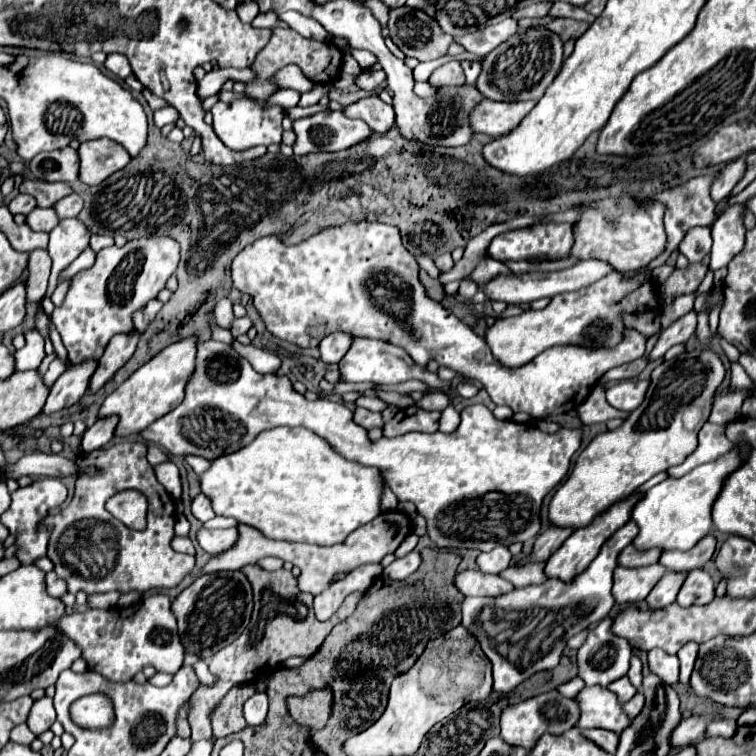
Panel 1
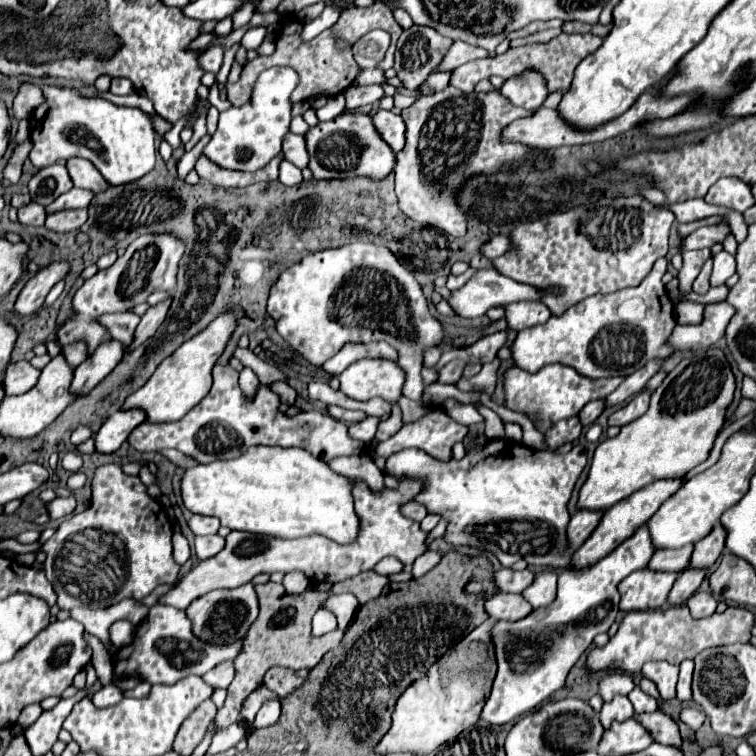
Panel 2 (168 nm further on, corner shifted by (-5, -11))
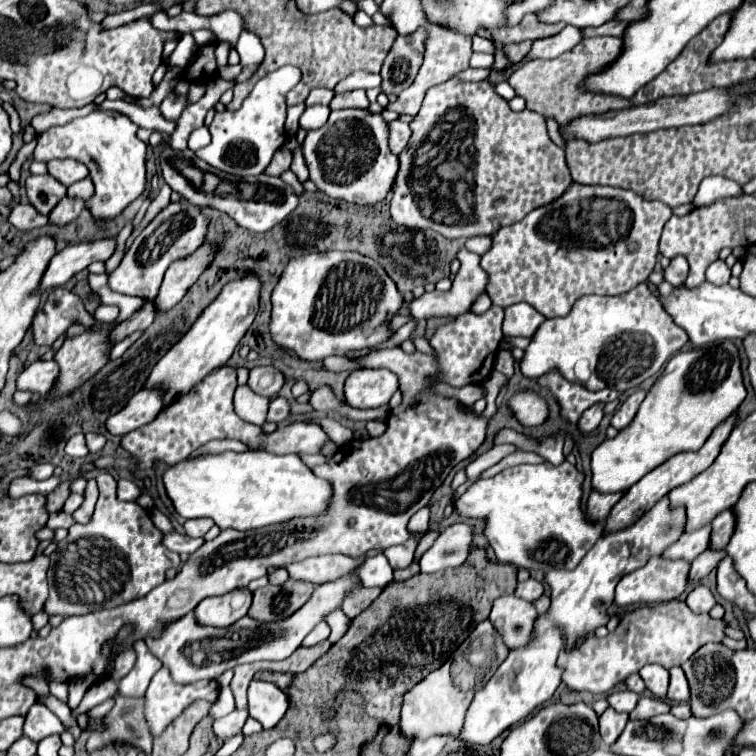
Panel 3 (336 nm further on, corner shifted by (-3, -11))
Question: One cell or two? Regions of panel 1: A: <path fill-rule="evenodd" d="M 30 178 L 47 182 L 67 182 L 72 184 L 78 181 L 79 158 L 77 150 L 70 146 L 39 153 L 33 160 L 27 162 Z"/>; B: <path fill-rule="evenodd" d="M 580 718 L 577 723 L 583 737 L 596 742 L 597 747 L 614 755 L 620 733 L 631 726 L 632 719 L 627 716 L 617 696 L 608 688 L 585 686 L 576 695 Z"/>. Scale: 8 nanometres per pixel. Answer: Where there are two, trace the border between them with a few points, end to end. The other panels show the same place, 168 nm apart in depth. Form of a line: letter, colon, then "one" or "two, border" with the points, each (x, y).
A: one
B: two, border (581, 731), (589, 728), (605, 728), (619, 735)

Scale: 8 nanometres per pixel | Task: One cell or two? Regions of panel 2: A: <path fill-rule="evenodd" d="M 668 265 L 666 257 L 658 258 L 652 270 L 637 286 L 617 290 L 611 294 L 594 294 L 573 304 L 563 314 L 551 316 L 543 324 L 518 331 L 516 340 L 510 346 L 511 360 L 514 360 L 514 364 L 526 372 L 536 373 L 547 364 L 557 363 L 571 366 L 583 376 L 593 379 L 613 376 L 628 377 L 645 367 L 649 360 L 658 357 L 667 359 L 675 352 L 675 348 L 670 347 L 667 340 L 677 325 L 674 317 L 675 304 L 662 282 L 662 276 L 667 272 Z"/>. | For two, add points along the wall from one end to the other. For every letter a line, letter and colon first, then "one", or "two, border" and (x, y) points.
A: one

